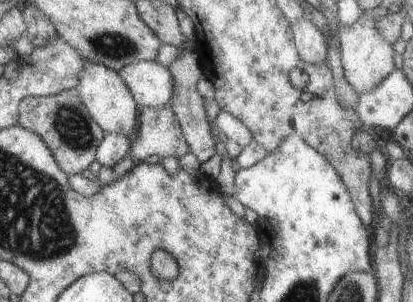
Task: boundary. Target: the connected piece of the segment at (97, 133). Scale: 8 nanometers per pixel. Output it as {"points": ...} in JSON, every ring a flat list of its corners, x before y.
{"points":[[77,88,51,96,25,97,19,103,19,125,44,140,60,169,68,176,80,174,96,161,96,150,106,135,93,117,90,117]]}

